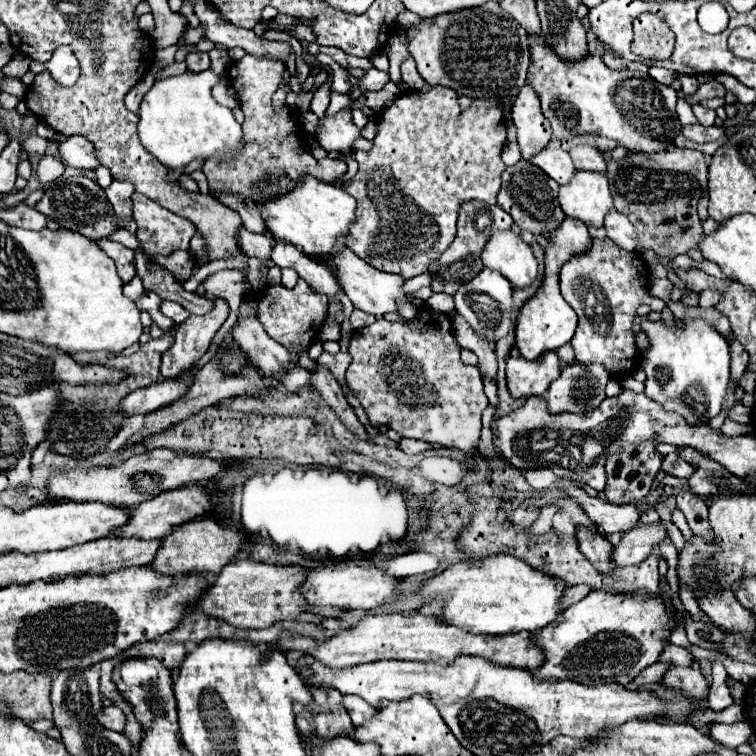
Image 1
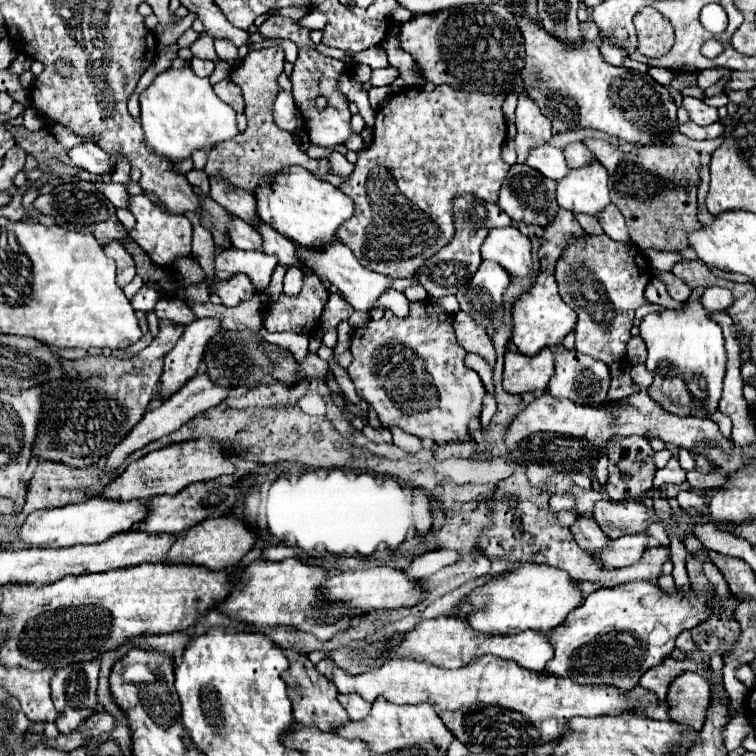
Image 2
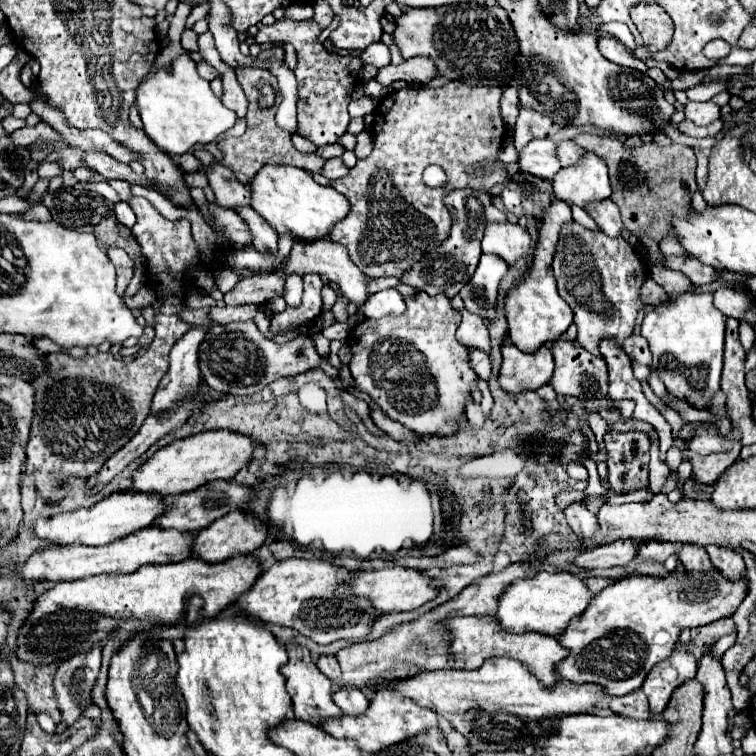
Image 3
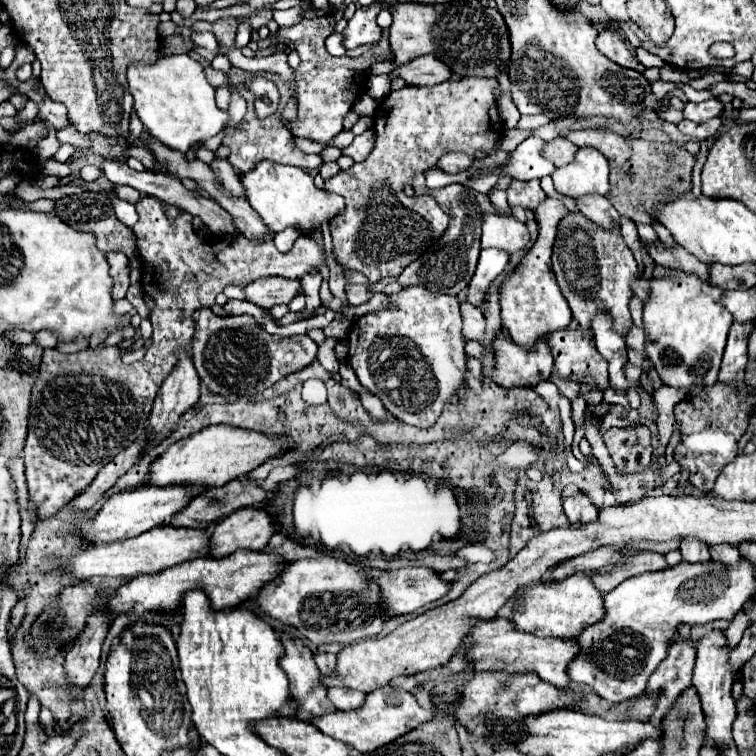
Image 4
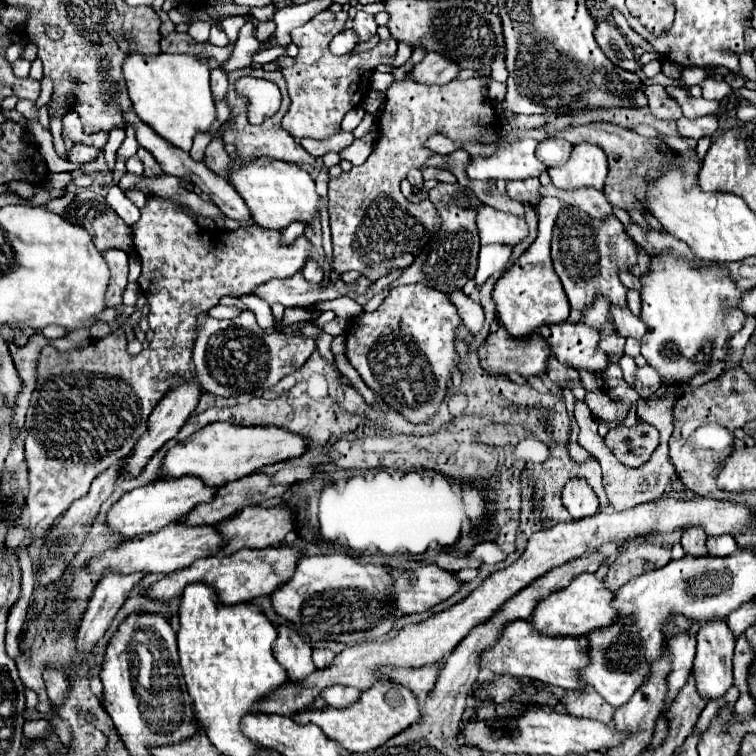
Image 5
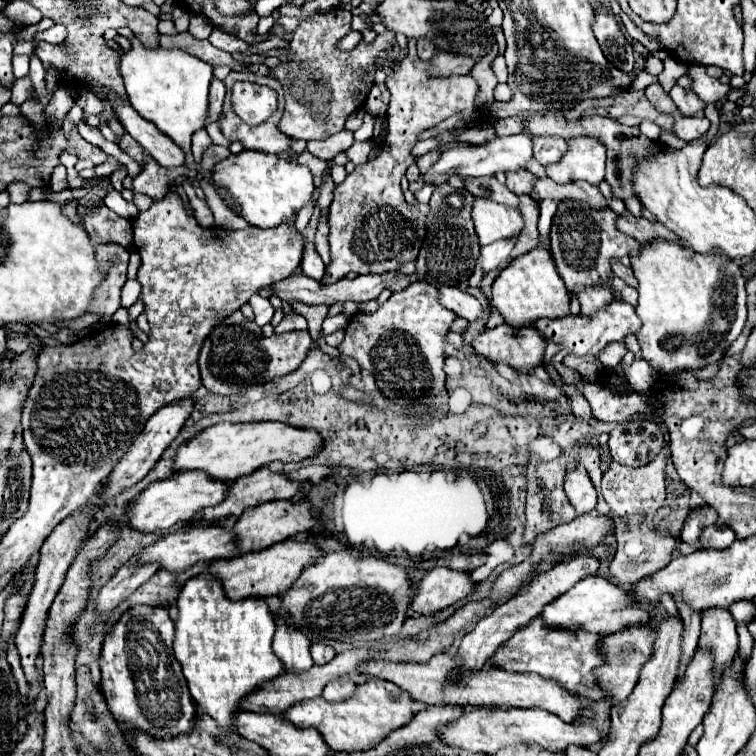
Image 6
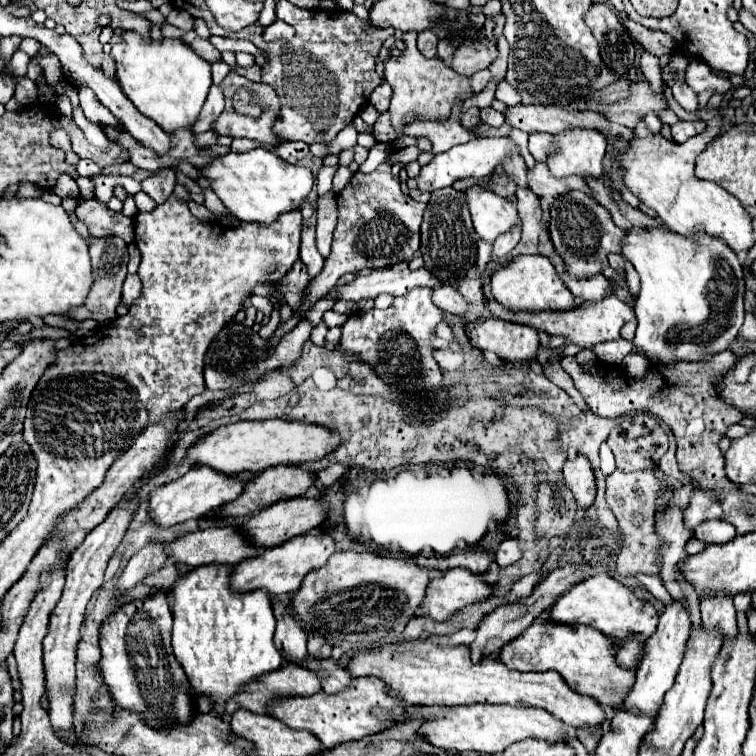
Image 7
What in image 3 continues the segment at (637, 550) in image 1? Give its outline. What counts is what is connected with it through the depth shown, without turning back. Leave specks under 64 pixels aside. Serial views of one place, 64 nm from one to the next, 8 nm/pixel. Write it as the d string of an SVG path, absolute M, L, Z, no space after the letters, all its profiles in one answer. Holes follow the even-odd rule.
M618 540L618 542L606 544L606 546L598 546L598 548L580 552L580 556L576 556L572 560L572 564L576 564L578 568L584 568L584 570L626 566L636 558L636 550L638 550L636 542Z

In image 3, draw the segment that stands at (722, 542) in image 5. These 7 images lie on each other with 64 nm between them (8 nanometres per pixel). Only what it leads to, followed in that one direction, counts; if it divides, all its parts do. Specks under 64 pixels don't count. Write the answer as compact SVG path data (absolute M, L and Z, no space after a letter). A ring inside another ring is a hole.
M708 546L706 548L710 554L712 564L730 580L742 580L746 574L746 564L742 560L742 554L732 550L732 548L722 548L722 546Z

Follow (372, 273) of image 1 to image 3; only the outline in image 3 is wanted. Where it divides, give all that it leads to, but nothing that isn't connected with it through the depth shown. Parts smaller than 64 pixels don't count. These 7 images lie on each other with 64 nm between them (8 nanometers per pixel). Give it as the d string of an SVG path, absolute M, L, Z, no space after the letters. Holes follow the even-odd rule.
M296 240L294 246L292 246L290 256L286 256L278 266L274 266L274 272L284 272L286 276L288 274L304 276L304 274L312 274L312 272L320 274L320 276L326 276L330 282L336 282L340 286L340 290L346 294L346 298L350 302L354 302L356 306L362 306L370 296L368 286L366 286L366 282L370 282L370 278L366 278L356 268L356 264L352 264L352 260L348 258L346 248L342 244L332 242L332 240L312 240L312 242Z

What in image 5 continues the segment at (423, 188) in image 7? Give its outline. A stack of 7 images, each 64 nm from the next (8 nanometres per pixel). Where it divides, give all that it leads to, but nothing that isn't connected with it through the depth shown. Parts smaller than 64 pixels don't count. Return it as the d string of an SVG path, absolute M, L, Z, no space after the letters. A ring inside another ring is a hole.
M502 140L492 156L470 156L466 174L472 180L524 180L528 176L538 176L542 170L548 170L536 156L536 140Z

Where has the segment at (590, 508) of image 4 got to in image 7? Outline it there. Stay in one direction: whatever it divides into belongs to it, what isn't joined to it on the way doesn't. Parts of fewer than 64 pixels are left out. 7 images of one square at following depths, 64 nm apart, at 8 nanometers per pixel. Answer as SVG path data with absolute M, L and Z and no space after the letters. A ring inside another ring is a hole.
M574 454L564 462L564 480L572 490L580 508L590 508L596 496L596 476L590 460L582 454Z

